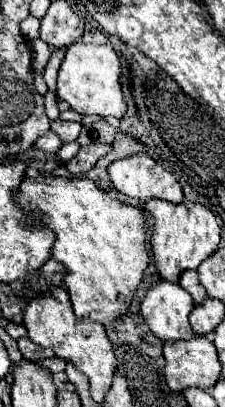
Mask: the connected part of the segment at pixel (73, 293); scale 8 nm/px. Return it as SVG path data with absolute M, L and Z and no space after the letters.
M54 176L24 178L16 192L16 198L22 208L26 208L28 204L28 208L42 212L42 222L56 232L52 256L58 258L58 262L62 262L68 268L64 282L66 282L76 318L84 320L88 316L92 322L110 326L122 316L126 316L130 302L134 298L134 292L144 278L144 270L148 268L144 212L138 206L130 206L110 198L88 178L54 178Z

